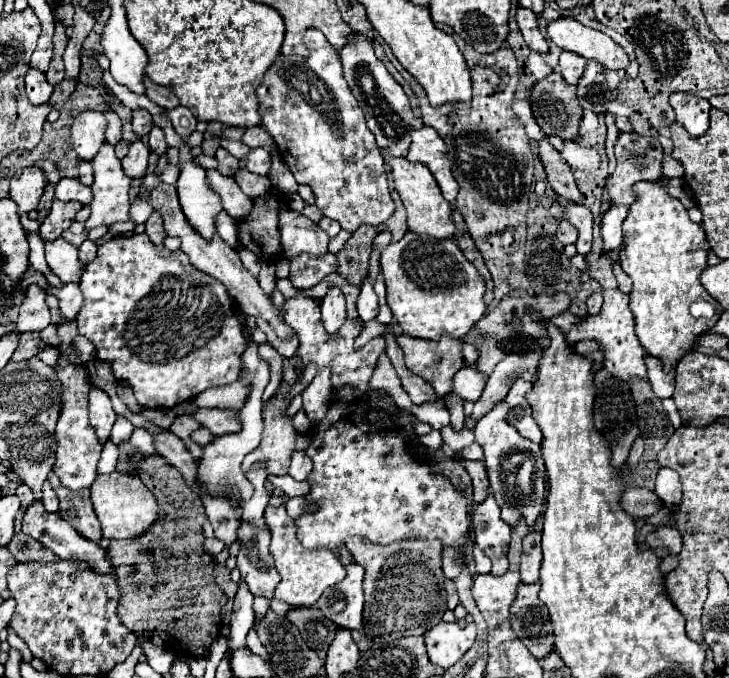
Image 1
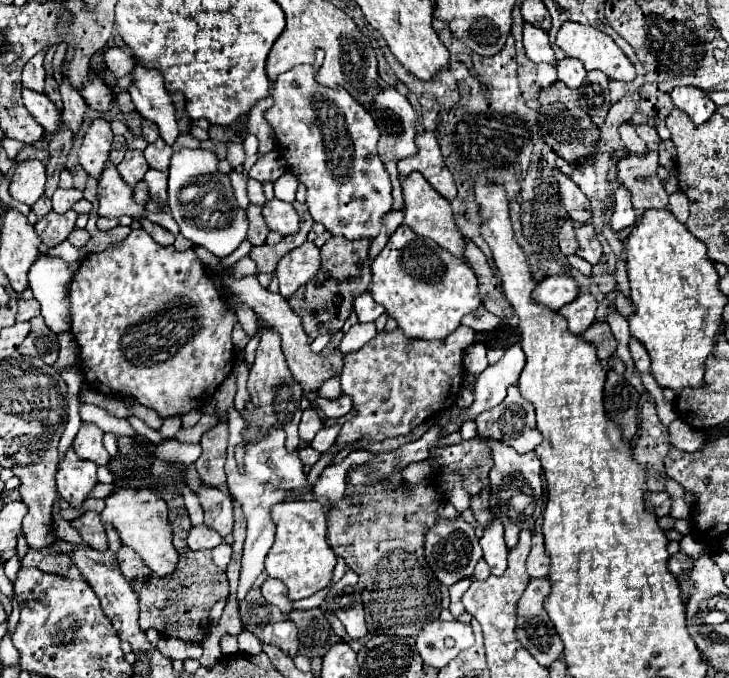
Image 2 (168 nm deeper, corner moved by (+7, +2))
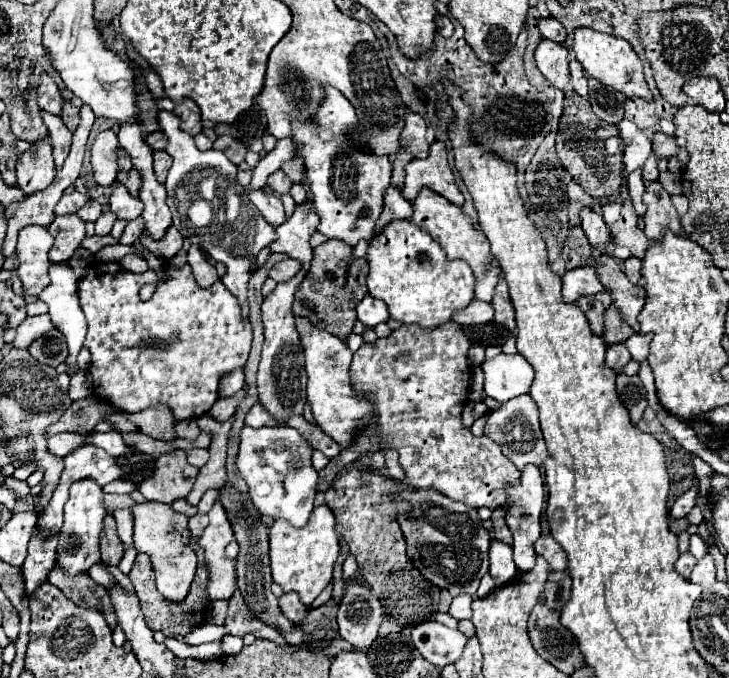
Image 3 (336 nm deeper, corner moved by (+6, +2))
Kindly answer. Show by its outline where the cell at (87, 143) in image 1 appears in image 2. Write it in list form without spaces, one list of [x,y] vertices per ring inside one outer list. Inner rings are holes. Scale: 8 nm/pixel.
[[[95,119],[91,123],[91,127],[87,129],[87,133],[83,137],[83,145],[79,149],[81,167],[93,179],[99,179],[105,169],[105,163],[107,163],[109,151],[111,151],[111,141],[113,141],[113,131],[111,131],[109,121]]]

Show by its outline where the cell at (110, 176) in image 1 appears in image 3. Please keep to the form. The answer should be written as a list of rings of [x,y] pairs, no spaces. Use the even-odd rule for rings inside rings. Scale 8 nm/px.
[[[114,183],[112,187],[112,195],[110,195],[110,209],[116,213],[118,219],[124,219],[124,221],[132,221],[136,219],[144,205],[138,197],[132,197],[126,187],[122,187],[122,183]]]

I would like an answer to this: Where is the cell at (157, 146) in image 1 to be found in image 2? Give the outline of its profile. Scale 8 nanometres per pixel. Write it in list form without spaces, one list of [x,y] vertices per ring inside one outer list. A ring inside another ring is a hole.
[[[157,139],[155,143],[147,145],[147,149],[143,153],[145,153],[145,159],[151,169],[157,169],[157,171],[169,169],[169,159],[171,159],[173,149],[169,145],[165,145],[163,139]]]

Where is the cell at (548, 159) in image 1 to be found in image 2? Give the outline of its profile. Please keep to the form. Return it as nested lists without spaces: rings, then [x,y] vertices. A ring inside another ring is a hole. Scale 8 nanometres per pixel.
[[[553,169],[553,175],[557,177],[559,181],[559,189],[561,189],[561,201],[563,201],[563,207],[565,211],[569,213],[569,217],[579,223],[579,225],[585,225],[591,221],[591,203],[589,199],[585,197],[585,193],[569,179],[565,177],[559,169]]]

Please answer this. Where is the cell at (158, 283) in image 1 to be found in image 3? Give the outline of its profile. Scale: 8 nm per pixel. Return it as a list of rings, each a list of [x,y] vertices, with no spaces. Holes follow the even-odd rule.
[[[172,259],[164,261],[162,273],[148,269],[144,273],[132,273],[120,267],[120,263],[90,263],[86,275],[78,281],[78,297],[82,311],[88,321],[88,333],[84,347],[92,353],[90,375],[94,383],[94,393],[108,399],[120,411],[142,411],[158,403],[166,403],[174,411],[174,419],[196,419],[210,411],[218,399],[220,379],[244,367],[250,343],[252,327],[250,321],[240,317],[240,305],[236,297],[216,281],[210,287],[200,287],[192,275],[192,267],[186,263],[176,267]],[[152,283],[156,291],[152,299],[140,301],[138,291],[142,285]]]

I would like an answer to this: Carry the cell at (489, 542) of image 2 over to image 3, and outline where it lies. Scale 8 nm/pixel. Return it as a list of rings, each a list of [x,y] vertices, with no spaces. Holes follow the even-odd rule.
[[[492,539],[490,543],[490,575],[494,577],[496,587],[508,585],[518,575],[518,569],[512,561],[512,547],[498,539]]]

